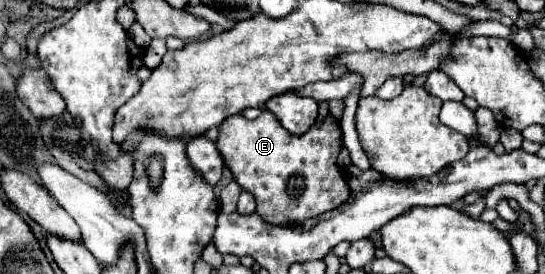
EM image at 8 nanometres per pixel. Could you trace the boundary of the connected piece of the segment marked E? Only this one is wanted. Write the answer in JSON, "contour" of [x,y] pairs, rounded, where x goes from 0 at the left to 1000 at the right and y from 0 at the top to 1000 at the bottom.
{"contour":[[[488,398],[466,442],[448,420],[429,420],[407,449],[396,529],[437,675],[470,719],[470,777],[488,792],[492,814],[554,814],[624,755],[642,719],[639,653],[617,595],[631,536],[628,464],[609,412],[594,442],[580,442],[554,493],[525,485]]]}

